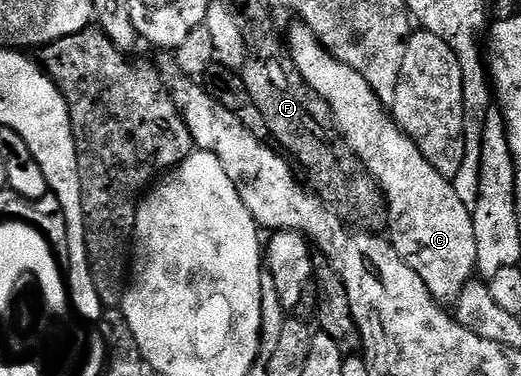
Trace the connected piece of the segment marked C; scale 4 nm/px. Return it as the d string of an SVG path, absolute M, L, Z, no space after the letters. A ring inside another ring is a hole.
M294 23L291 27L288 52L294 60L294 68L300 71L307 85L326 100L337 132L349 143L350 150L381 189L386 199L390 244L400 259L424 279L424 287L428 287L439 305L453 306L460 291L475 280L478 268L474 214L460 203L453 180L442 177L428 159L420 155L416 143L412 143L387 112L368 81L352 67L337 61L307 25Z

